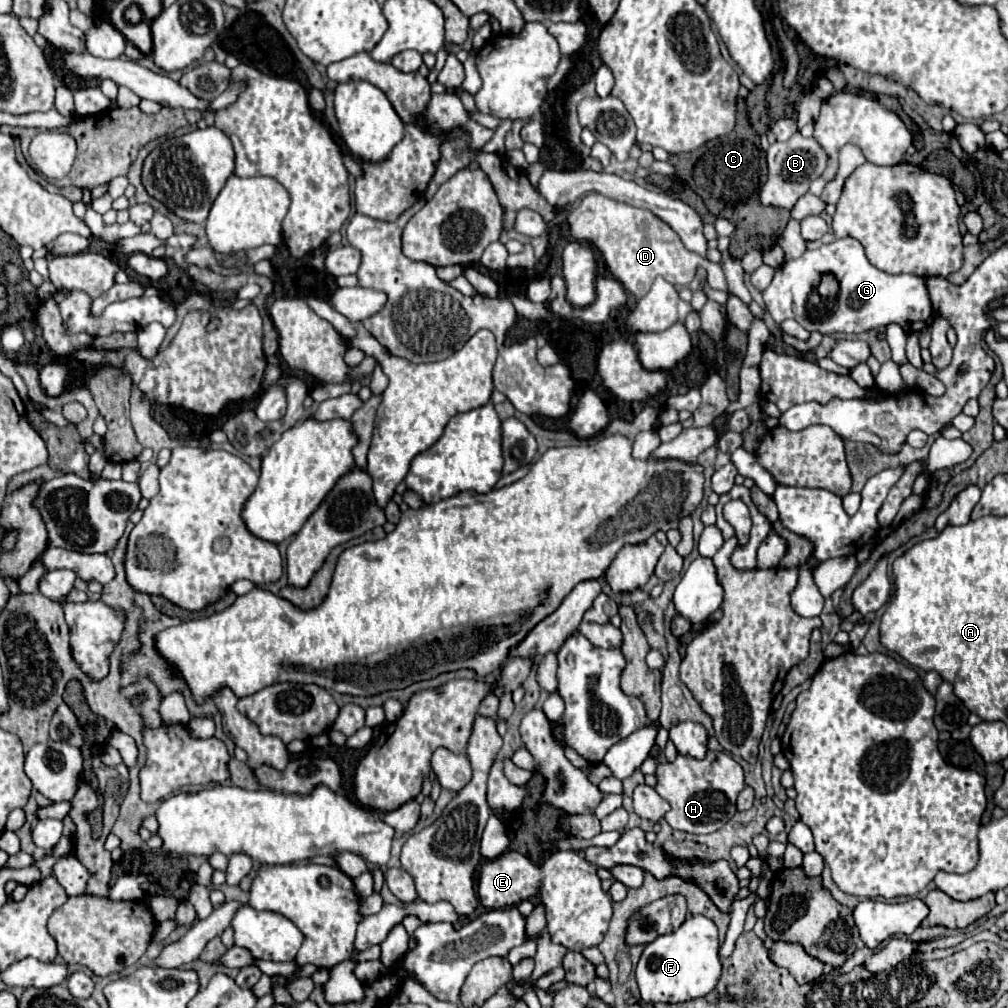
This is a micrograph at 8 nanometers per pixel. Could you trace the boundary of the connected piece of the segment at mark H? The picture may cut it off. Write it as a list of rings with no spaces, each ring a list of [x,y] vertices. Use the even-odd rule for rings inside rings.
[[[709,751],[705,759],[677,755],[673,763],[657,765],[657,793],[671,805],[665,821],[687,833],[713,833],[721,829],[735,815],[735,799],[745,787],[741,765],[727,753]]]

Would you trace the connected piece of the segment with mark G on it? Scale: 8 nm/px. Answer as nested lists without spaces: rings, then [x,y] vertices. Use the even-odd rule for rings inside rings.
[[[837,239],[821,249],[805,251],[797,259],[785,261],[775,269],[773,281],[761,291],[763,301],[775,323],[797,319],[807,331],[829,333],[863,333],[881,329],[885,323],[899,323],[905,333],[925,331],[933,321],[933,307],[927,295],[923,277],[919,275],[891,275],[869,263],[861,243],[855,239]],[[823,275],[835,275],[839,281],[837,299],[831,305],[809,305],[813,285],[821,283]]]

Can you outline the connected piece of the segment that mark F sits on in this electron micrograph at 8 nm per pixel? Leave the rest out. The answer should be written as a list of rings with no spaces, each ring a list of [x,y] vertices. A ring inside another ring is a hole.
[[[691,915],[677,931],[657,937],[637,963],[637,983],[647,1003],[685,1003],[711,993],[721,977],[717,927],[703,915]]]

